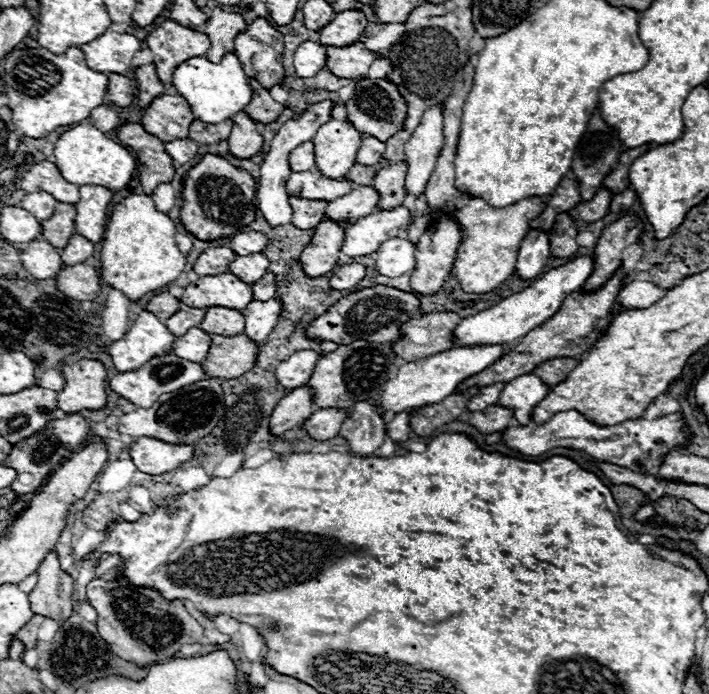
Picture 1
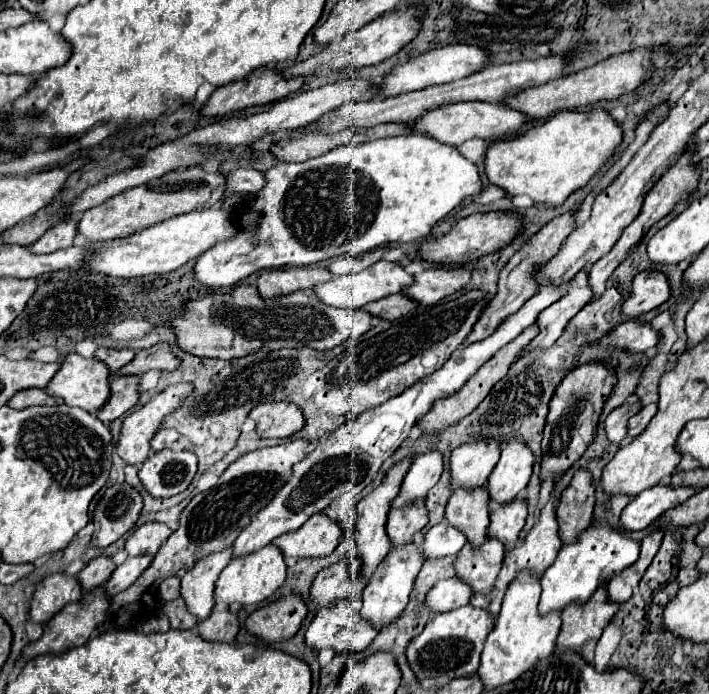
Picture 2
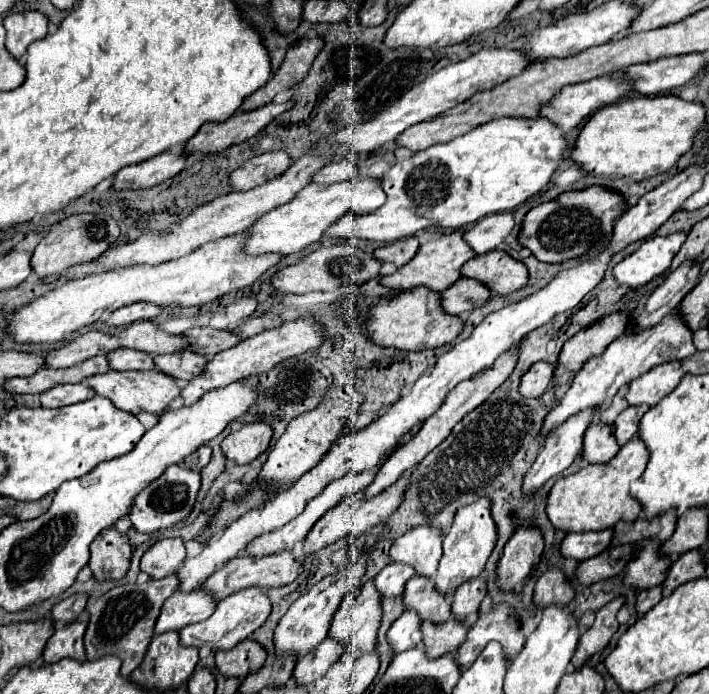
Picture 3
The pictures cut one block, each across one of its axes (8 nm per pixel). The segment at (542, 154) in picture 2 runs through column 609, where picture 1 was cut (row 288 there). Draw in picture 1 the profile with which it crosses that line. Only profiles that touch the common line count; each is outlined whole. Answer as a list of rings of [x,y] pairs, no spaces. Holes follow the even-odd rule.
[[[130,194],[116,204],[108,218],[108,230],[102,242],[102,278],[108,286],[120,290],[128,300],[138,302],[144,294],[160,290],[174,282],[186,266],[186,256],[174,242],[174,222],[156,210],[146,194]]]

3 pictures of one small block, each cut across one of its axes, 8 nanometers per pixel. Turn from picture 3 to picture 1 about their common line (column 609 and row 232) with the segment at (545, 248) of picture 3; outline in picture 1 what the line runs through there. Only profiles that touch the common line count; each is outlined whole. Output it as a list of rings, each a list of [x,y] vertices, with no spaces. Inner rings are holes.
[[[206,154],[184,176],[184,182],[182,182],[184,206],[180,210],[180,220],[184,228],[198,240],[212,242],[212,240],[228,238],[236,234],[240,228],[256,220],[258,206],[256,202],[252,202],[254,198],[256,198],[256,182],[246,170],[232,166],[222,156]]]

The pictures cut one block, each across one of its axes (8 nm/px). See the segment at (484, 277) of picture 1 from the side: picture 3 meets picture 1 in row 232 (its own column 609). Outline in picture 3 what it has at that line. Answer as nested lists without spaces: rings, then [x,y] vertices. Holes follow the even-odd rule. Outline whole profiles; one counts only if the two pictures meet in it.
[[[636,436],[634,440],[628,440],[608,464],[588,464],[580,472],[556,480],[546,506],[546,514],[554,528],[564,532],[588,532],[612,528],[620,520],[636,520],[642,512],[642,504],[630,496],[630,482],[642,476],[648,458],[650,452],[644,440]]]

